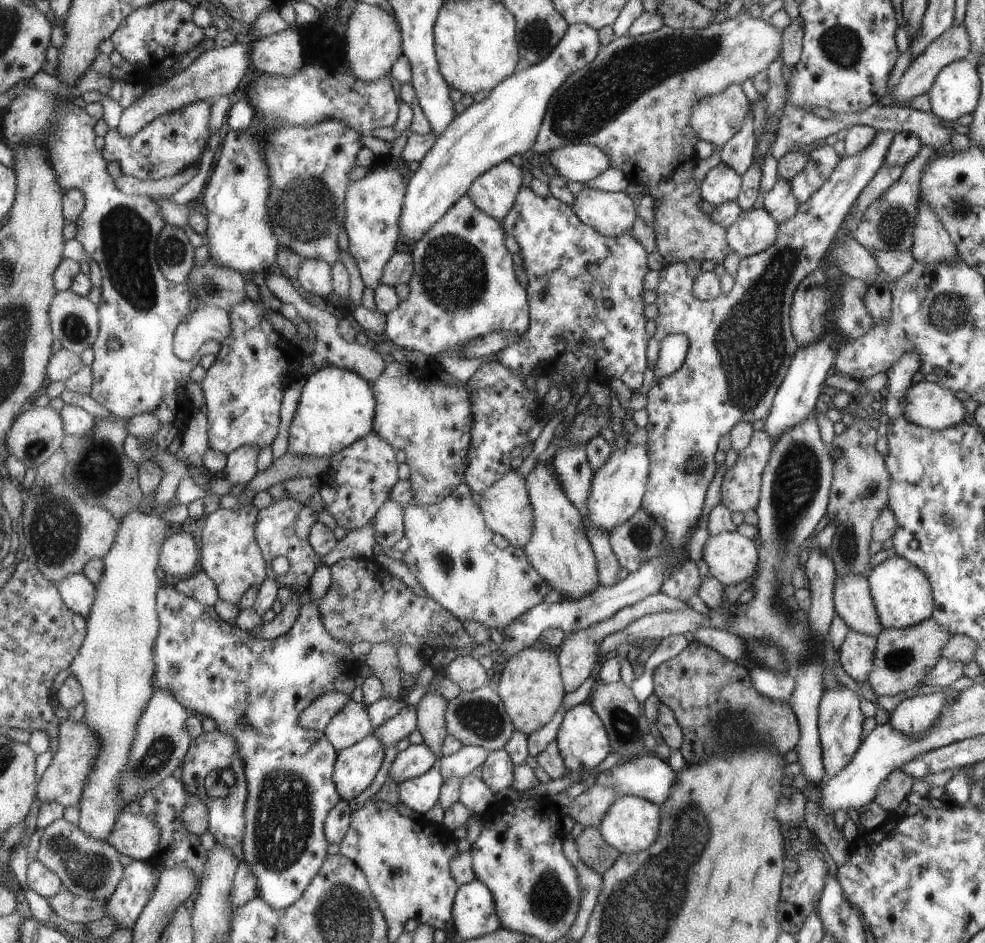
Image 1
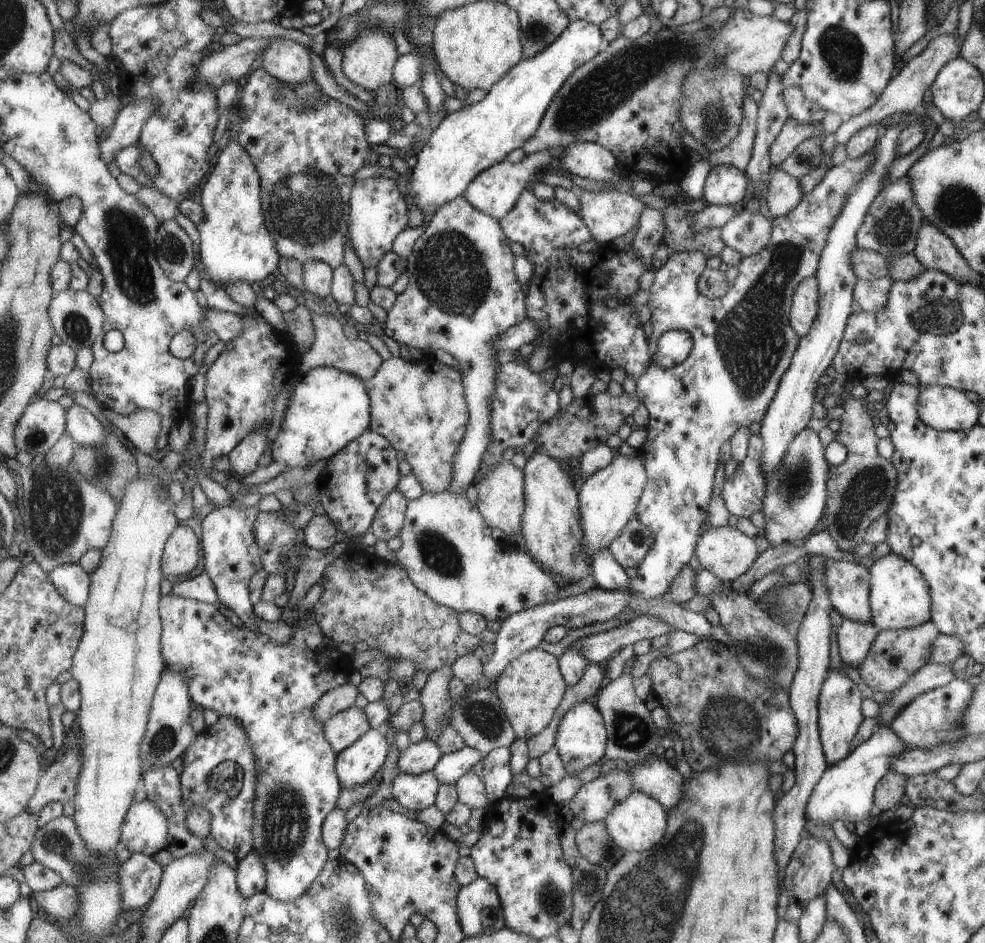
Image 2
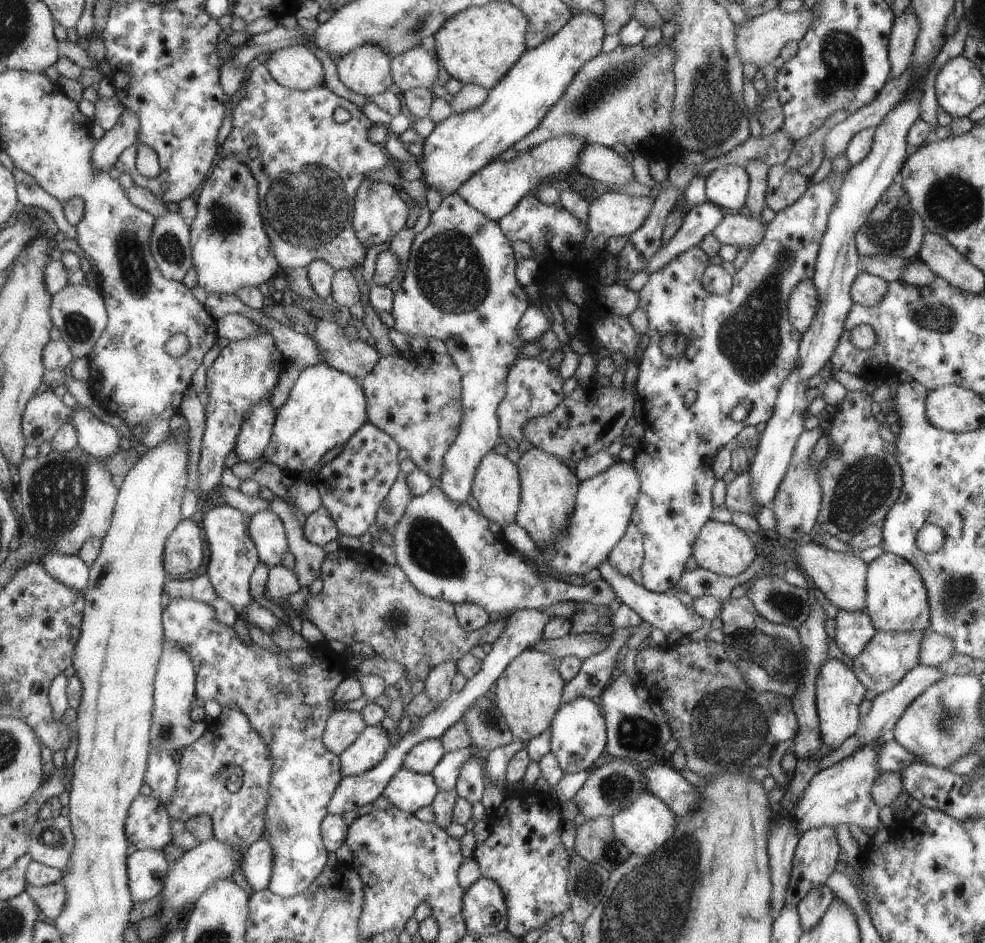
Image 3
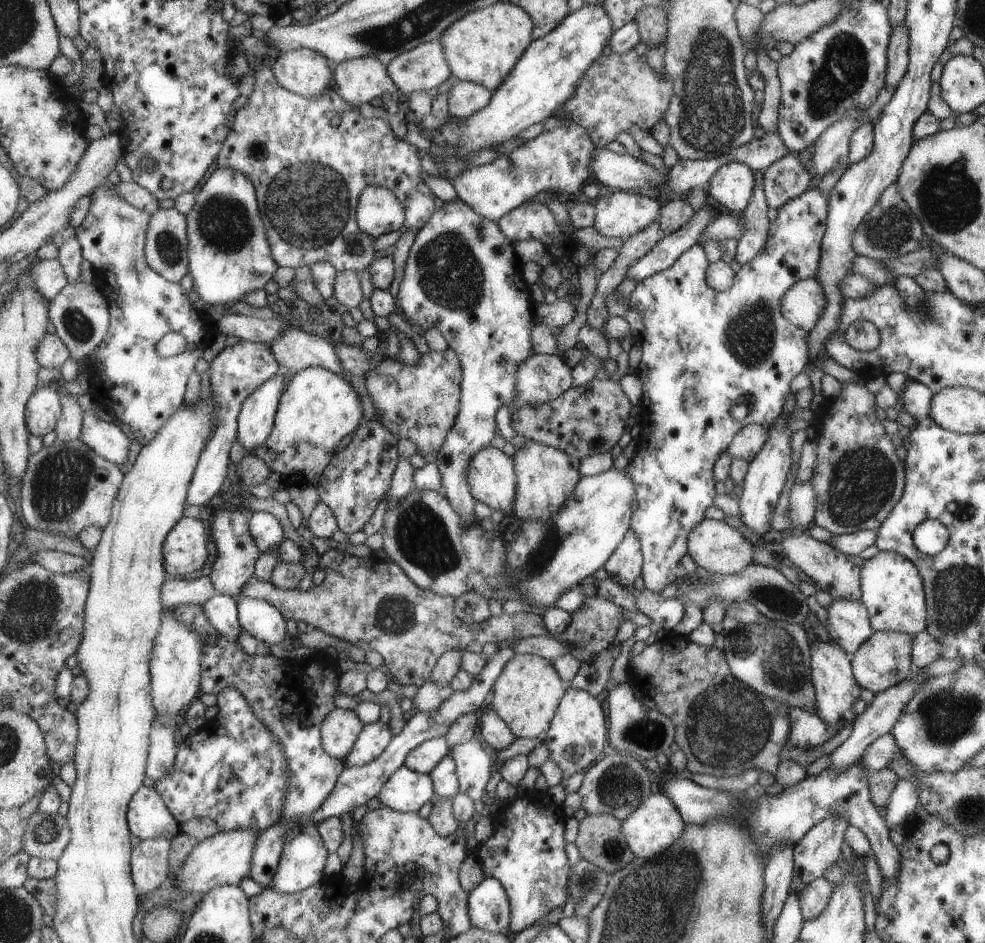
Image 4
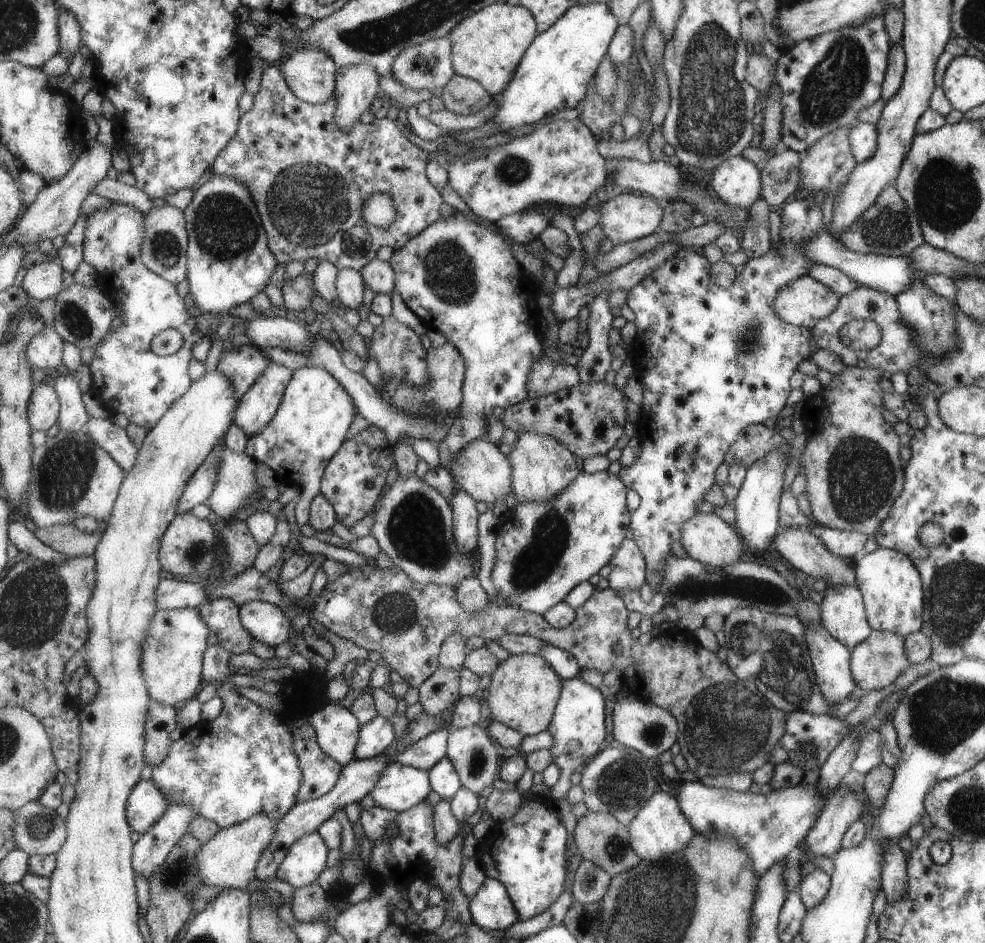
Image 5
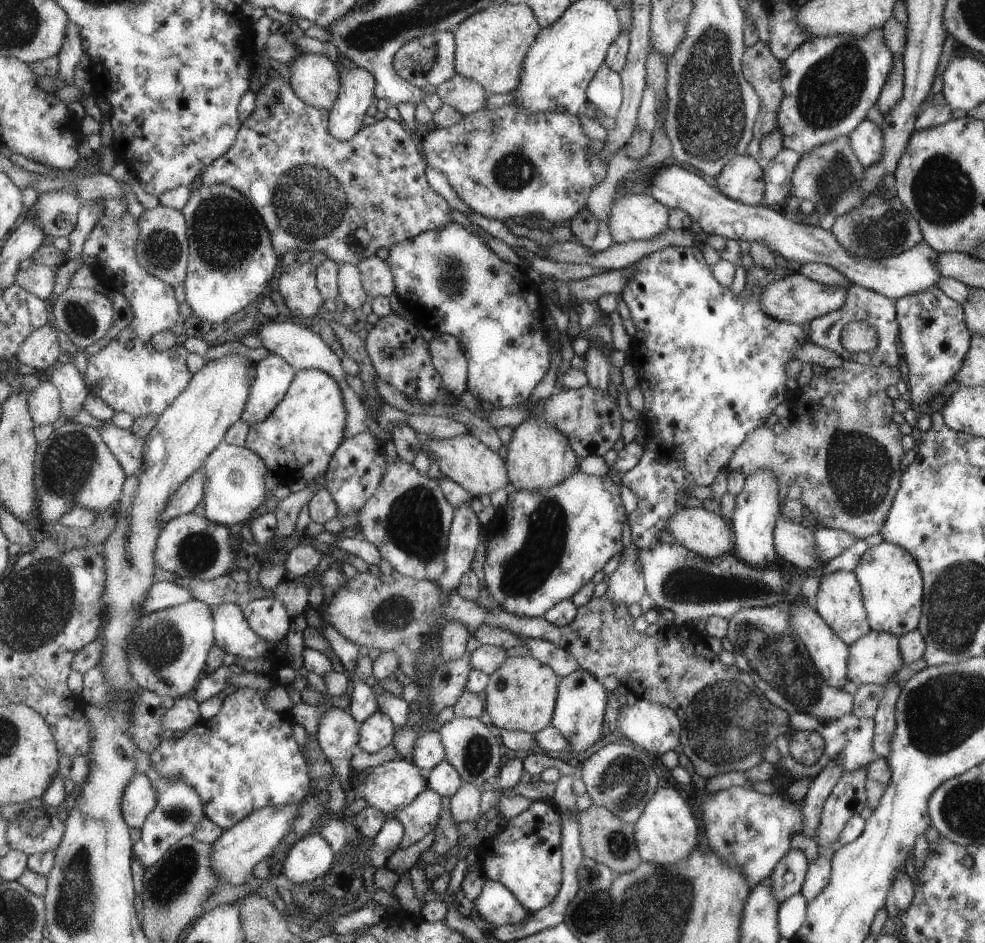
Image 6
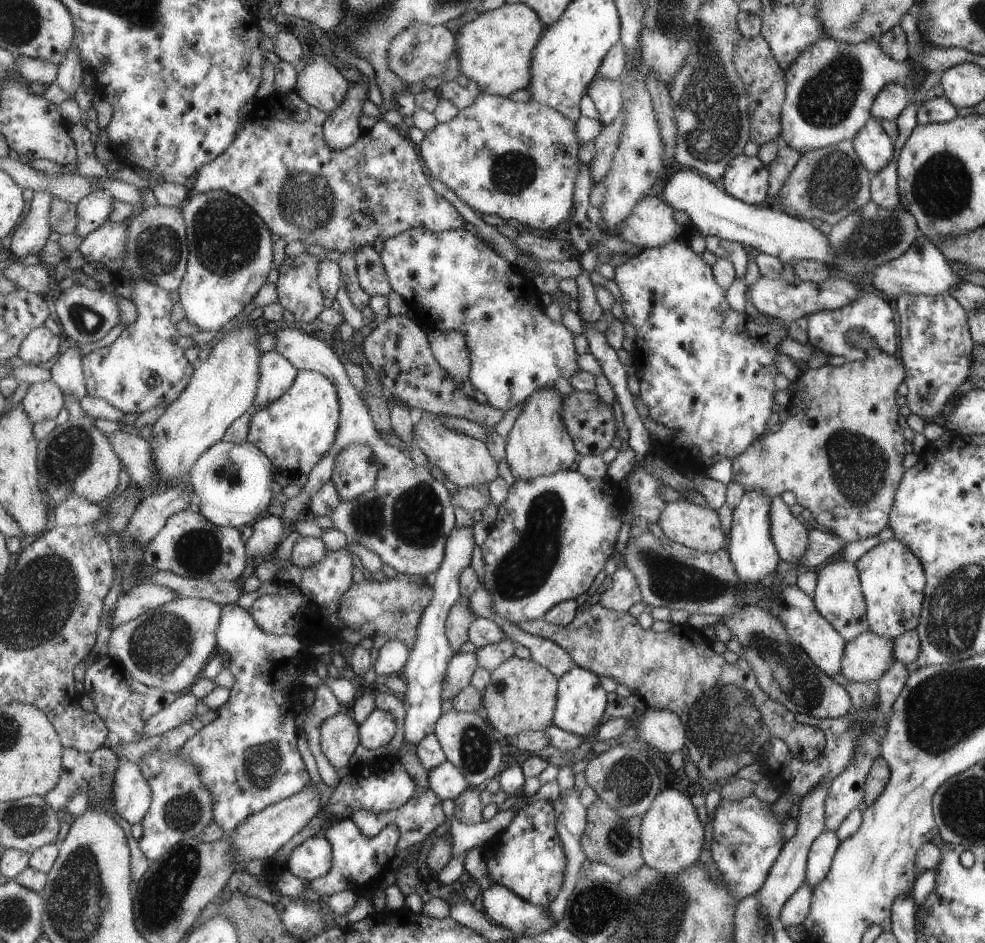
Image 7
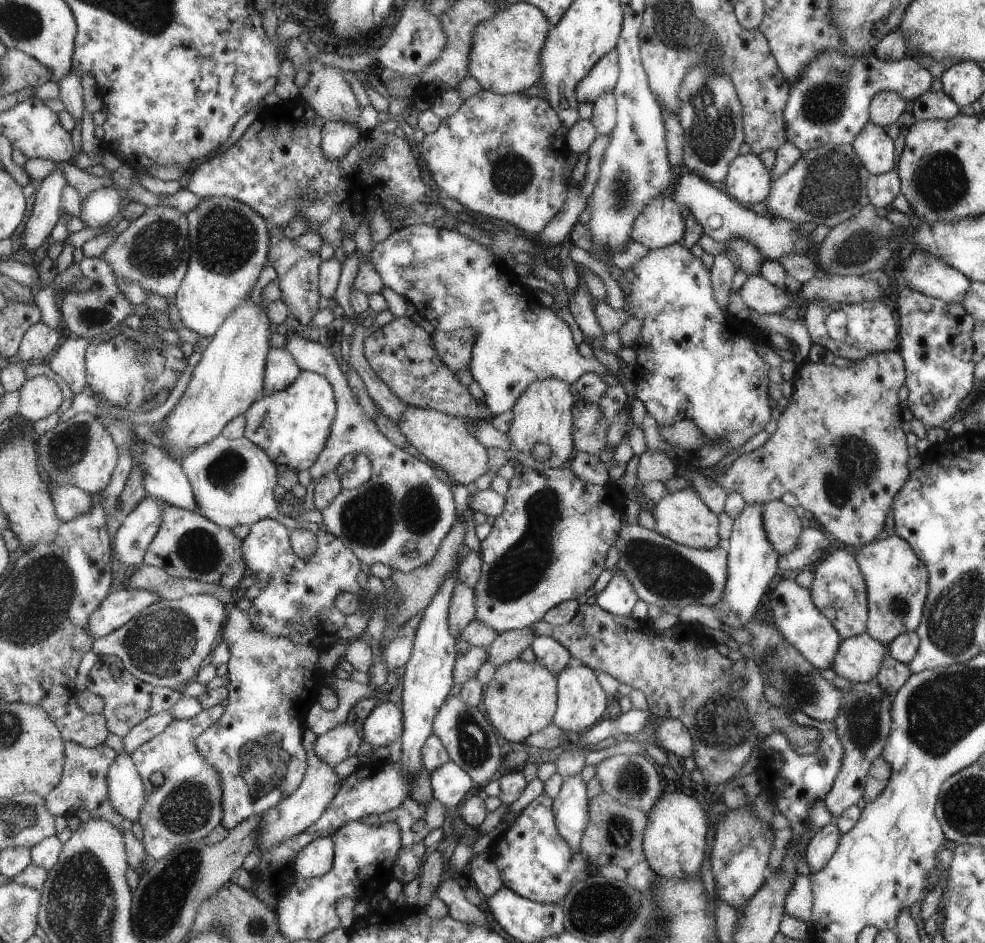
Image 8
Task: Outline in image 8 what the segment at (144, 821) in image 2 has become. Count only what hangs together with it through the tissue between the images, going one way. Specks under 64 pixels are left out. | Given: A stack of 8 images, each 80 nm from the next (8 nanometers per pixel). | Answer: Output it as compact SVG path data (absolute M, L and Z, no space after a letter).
M119 755L111 765L109 792L113 806L130 821L140 820L147 793L141 773L132 755Z

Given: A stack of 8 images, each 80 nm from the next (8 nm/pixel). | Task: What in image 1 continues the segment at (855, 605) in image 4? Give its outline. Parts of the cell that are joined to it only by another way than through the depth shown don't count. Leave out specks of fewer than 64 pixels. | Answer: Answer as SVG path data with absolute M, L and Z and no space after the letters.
M847 627L844 640L837 650L837 661L845 674L856 682L867 681L867 676L873 671L874 649L877 638L855 632Z

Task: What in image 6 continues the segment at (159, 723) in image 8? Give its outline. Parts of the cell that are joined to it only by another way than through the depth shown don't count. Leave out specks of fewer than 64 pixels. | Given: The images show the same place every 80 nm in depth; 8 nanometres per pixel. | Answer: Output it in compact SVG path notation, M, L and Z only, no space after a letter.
M190 695L175 701L175 706L162 718L164 730L188 731L203 722L199 703Z

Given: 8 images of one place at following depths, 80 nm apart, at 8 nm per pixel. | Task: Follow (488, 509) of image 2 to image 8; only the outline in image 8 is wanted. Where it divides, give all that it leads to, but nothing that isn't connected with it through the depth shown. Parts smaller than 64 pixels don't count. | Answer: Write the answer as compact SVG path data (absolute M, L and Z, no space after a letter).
M409 407L399 426L403 429L410 444L418 449L429 462L442 468L453 483L472 488L473 482L487 474L490 470L490 454L488 448L470 433L466 419L443 414L433 409Z

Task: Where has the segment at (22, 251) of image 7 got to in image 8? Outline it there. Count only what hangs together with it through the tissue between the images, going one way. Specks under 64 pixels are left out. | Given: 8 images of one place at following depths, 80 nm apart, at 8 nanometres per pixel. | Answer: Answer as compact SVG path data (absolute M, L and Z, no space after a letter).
M62 170L52 172L36 186L32 214L27 217L25 229L19 239L23 250L34 253L48 242L53 228L59 222L62 208L62 190L69 184L69 178Z

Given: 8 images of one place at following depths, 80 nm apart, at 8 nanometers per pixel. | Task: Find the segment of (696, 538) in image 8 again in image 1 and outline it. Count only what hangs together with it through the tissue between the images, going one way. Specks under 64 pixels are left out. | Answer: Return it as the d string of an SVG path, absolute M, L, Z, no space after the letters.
M734 530L707 536L701 559L709 568L708 576L729 587L754 575L757 550L749 538Z

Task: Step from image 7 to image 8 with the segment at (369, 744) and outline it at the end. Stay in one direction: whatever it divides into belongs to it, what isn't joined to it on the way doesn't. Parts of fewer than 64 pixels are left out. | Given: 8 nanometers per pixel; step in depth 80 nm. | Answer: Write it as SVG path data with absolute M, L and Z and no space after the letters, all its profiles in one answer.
M393 702L381 703L363 721L363 740L371 746L384 747L402 738L404 733L404 712Z

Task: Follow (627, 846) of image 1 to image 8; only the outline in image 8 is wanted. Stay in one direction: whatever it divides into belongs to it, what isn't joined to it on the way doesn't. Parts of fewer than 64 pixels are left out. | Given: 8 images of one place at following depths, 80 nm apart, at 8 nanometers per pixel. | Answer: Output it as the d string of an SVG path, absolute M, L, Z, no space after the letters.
M671 788L669 793L662 792L656 799L654 805L647 814L645 831L642 832L642 849L647 864L655 875L659 877L671 877L680 879L697 875L699 864L703 860L703 848L705 848L705 834L707 834L707 822L705 822L705 812L701 810L699 802L691 796L683 796Z

